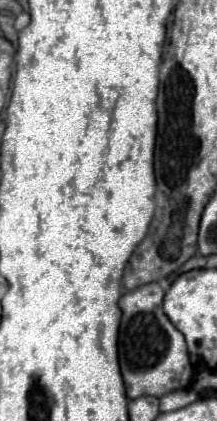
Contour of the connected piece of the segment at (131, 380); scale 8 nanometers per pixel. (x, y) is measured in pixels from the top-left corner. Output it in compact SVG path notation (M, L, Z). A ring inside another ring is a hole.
M148 283L124 293L118 301L118 307L122 311L118 353L128 399L136 399L142 395L162 397L170 391L188 389L192 385L194 375L184 335L164 315L162 299L164 289L158 283Z

